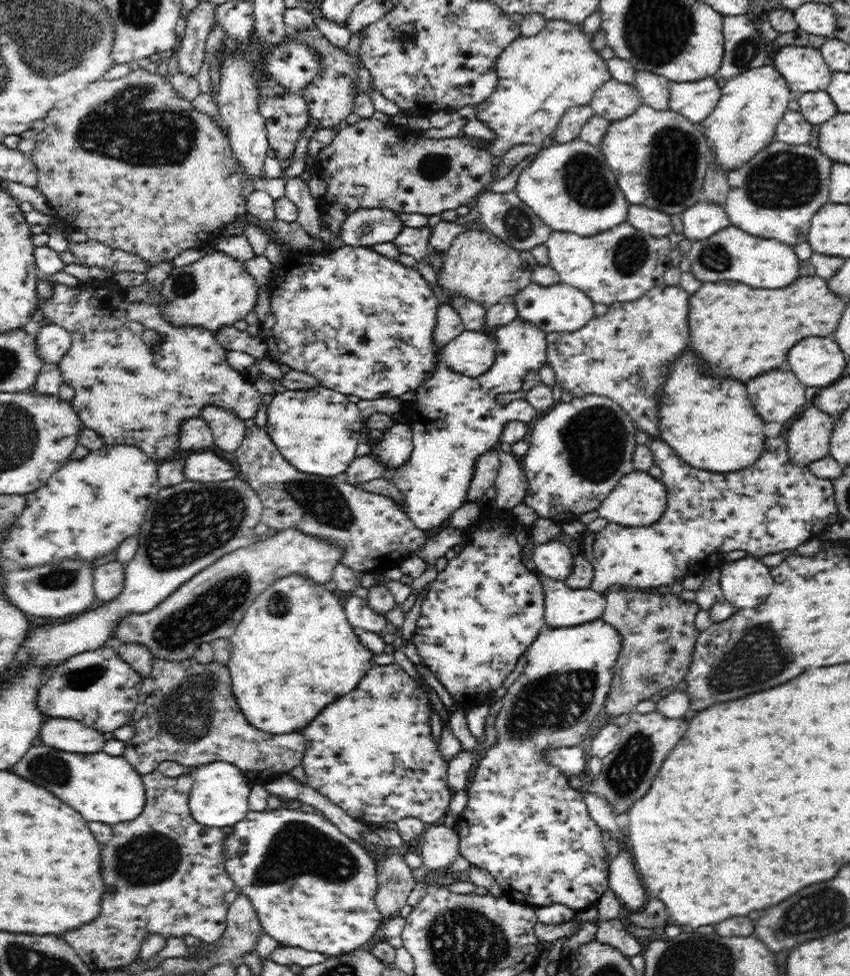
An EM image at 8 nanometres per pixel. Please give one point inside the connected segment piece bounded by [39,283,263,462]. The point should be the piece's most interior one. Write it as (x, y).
(135, 377)

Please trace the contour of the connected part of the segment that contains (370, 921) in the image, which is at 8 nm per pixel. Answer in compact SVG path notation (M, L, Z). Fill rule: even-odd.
M280 807L277 810L266 809L263 812L248 811L246 816L233 827L234 830L232 830L232 833L225 840L225 855L227 856L225 867L235 882L236 891L246 895L252 901L264 933L277 940L280 946L300 947L304 950L326 954L329 957L352 952L358 950L358 948L362 948L362 946L370 945L372 938L374 938L374 932L381 926L380 922L383 918L374 904L374 896L378 890L378 880L376 879L378 866L374 858L370 856L370 853L361 844L346 836L326 817L314 813L302 812L300 809L289 810Z

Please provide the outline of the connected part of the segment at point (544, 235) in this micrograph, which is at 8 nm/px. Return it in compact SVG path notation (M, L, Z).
M491 191L484 192L478 200L475 210L480 213L480 220L485 224L486 230L497 236L504 244L519 251L530 251L535 246L545 244L553 231L540 220L540 217L532 211L532 208L529 208L520 200L515 191L505 194Z

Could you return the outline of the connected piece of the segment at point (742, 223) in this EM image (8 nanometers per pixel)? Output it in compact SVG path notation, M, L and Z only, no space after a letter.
M774 140L746 164L730 171L726 215L732 225L759 237L776 239L794 247L805 240L812 218L830 203L833 160L810 145L788 145Z

